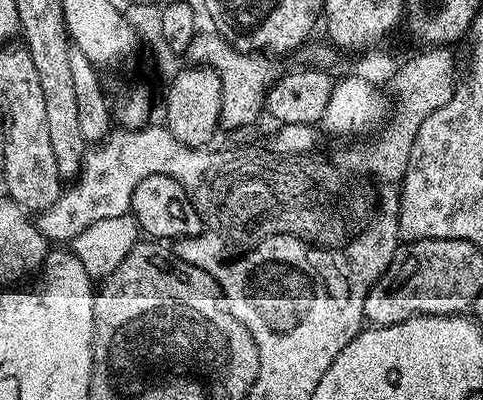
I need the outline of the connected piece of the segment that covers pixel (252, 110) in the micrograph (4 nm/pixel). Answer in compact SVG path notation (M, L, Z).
M197 33L187 50L188 62L193 65L212 67L221 82L220 126L245 127L256 121L265 111L265 94L279 74L274 60L265 53L240 51L216 33Z

